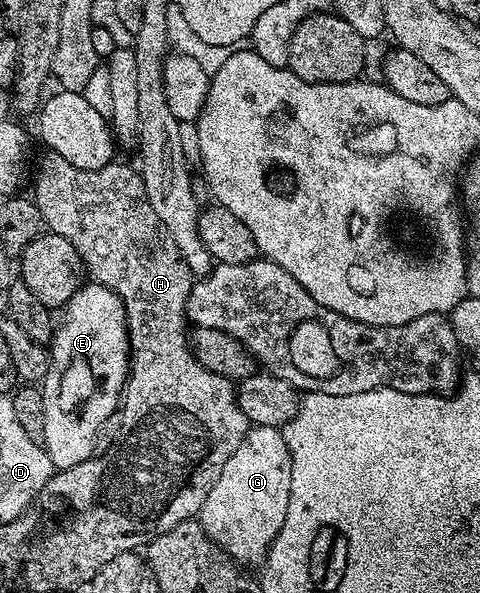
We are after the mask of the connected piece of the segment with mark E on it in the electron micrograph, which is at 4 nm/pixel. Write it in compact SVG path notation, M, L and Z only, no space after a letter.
M86 282L70 298L70 302L65 304L62 309L64 321L59 321L58 327L53 331L52 343L50 345L50 355L48 358L48 372L45 373L42 381L42 391L44 394L44 405L46 406L46 430L44 431L43 447L48 450L48 457L53 469L73 468L82 462L92 459L96 452L96 435L98 430L104 427L106 418L110 418L112 412L117 411L118 405L122 400L122 393L125 384L128 382L130 371L130 345L128 343L128 320L124 316L124 304L120 301L120 296L114 294L106 286L95 282Z

